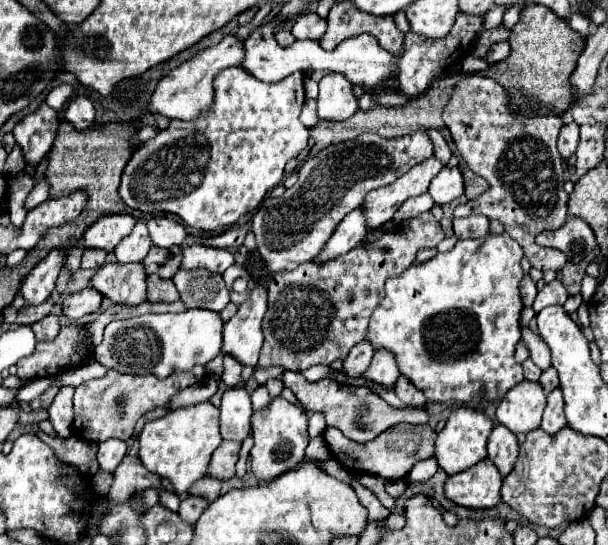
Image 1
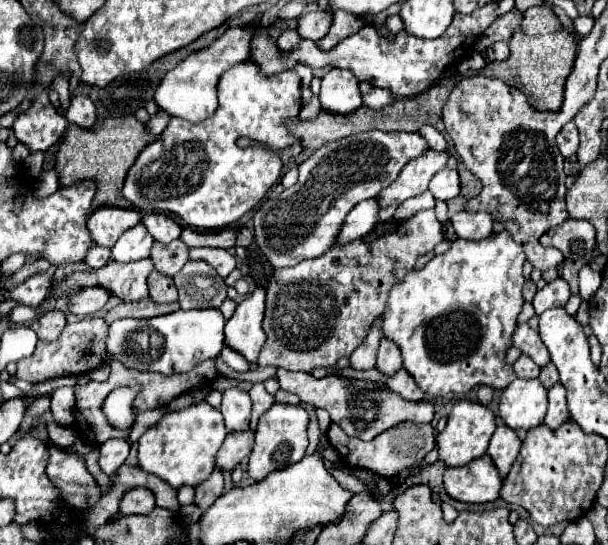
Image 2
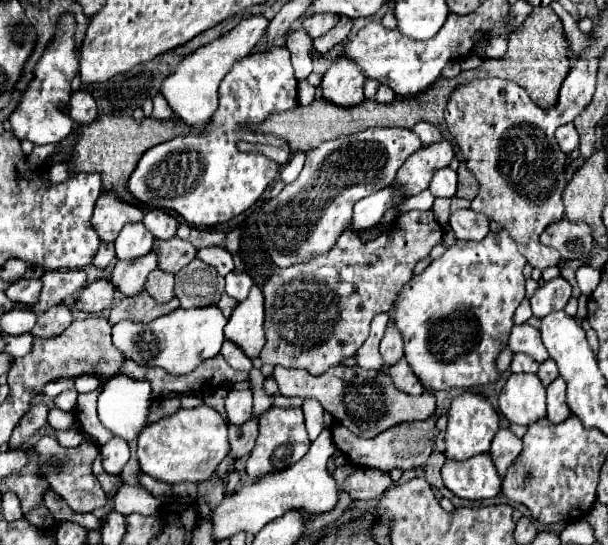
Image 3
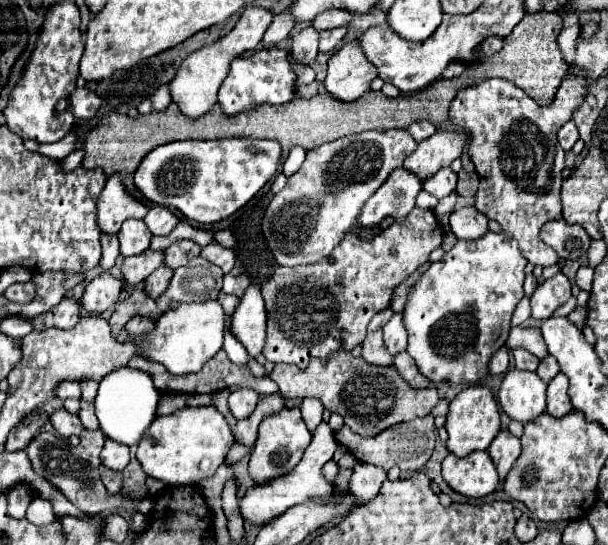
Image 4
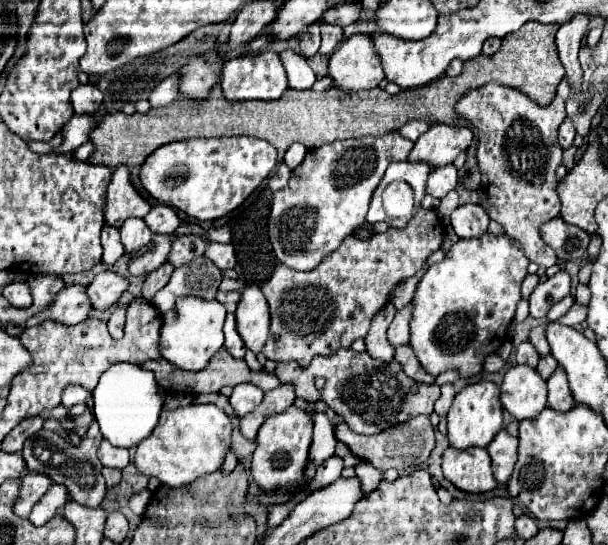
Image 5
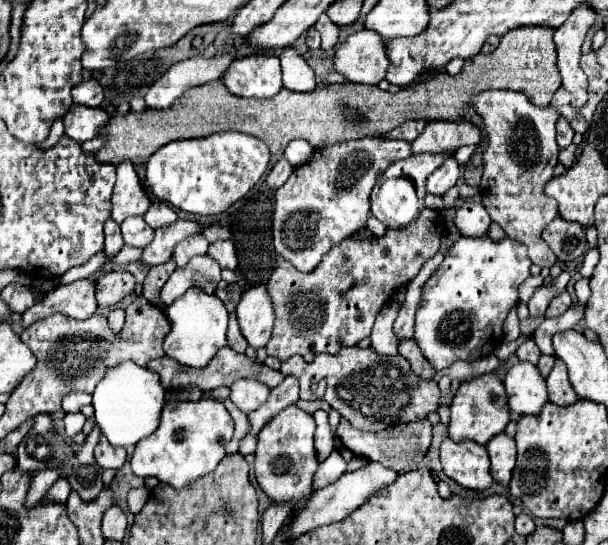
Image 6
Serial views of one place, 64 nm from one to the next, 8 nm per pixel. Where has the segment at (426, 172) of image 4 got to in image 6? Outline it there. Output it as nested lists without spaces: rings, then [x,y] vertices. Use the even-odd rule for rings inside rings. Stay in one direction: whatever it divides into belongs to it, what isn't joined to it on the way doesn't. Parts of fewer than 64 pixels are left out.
[[[434,120],[428,122],[424,132],[418,136],[416,142],[412,142],[414,154],[454,154],[462,146],[478,144],[480,142],[480,130],[472,126],[470,122],[442,122]]]

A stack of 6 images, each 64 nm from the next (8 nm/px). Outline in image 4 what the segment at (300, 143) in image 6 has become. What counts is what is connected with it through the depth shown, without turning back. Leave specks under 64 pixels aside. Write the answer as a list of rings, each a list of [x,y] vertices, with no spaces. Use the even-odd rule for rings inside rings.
[[[294,146],[294,148],[290,150],[286,162],[282,164],[282,172],[284,172],[286,178],[290,178],[296,170],[300,170],[300,166],[302,166],[302,162],[304,162],[304,154],[306,154],[306,152],[304,152],[304,148],[300,148],[300,146]]]

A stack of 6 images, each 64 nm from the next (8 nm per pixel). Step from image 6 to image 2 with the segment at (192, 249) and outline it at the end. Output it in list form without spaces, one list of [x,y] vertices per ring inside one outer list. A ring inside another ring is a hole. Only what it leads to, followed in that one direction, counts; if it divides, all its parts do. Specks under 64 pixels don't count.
[[[174,240],[170,244],[156,242],[152,246],[150,258],[154,262],[154,270],[164,276],[176,276],[188,262],[188,246],[182,240]]]

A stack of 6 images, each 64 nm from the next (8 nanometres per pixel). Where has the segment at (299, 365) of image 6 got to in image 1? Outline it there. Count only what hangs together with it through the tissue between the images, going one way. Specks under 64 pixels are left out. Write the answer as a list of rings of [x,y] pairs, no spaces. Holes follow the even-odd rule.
[[[286,370],[282,374],[282,382],[286,388],[292,390],[292,394],[298,398],[300,406],[306,412],[322,412],[328,426],[338,428],[346,438],[360,442],[360,444],[374,440],[384,430],[388,430],[396,424],[402,424],[402,422],[408,422],[408,424],[428,422],[428,414],[424,408],[396,410],[396,408],[388,406],[378,394],[370,392],[366,386],[344,386],[330,378],[322,378],[318,382],[308,382],[300,372],[290,372],[290,370]]]

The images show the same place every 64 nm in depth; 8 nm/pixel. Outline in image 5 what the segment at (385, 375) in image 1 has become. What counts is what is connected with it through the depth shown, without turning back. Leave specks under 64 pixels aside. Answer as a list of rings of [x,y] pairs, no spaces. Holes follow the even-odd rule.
[[[408,304],[406,308],[402,308],[400,312],[396,312],[392,324],[388,326],[388,342],[398,348],[402,344],[408,344],[410,340],[410,326],[408,326],[408,318],[410,318],[410,312],[412,312],[412,304]]]

